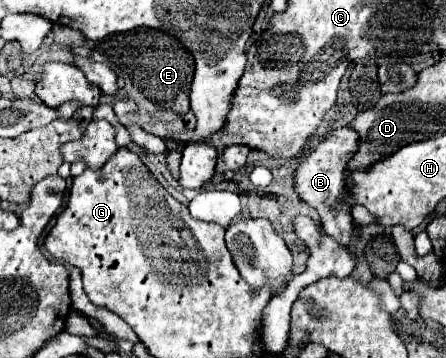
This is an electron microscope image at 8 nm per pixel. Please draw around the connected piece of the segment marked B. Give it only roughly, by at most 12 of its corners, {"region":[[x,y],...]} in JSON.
{"region":[[338,126],[294,172],[296,194],[324,232],[354,240],[344,172],[358,152],[354,128]]}

